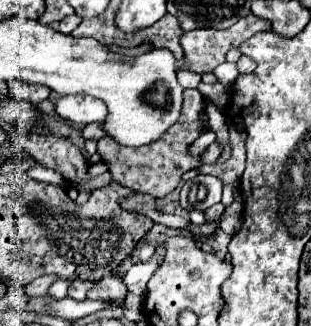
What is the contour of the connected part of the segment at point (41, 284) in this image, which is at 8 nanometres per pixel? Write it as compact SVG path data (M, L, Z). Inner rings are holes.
M37 278L37 280L33 280L31 284L23 286L23 292L25 292L29 298L45 296L45 294L47 294L47 288L49 288L55 280L57 280L57 278Z

